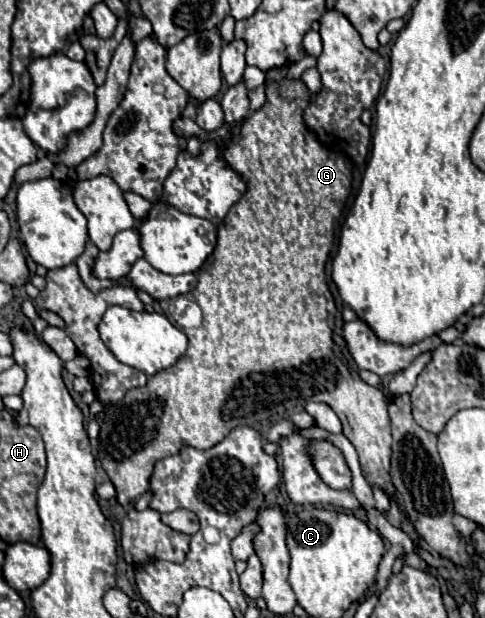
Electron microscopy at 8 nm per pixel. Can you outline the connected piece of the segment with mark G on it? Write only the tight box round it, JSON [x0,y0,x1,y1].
[98,79,394,505]

